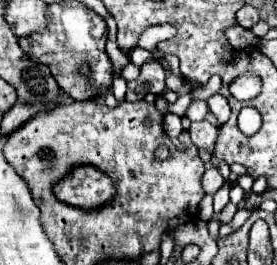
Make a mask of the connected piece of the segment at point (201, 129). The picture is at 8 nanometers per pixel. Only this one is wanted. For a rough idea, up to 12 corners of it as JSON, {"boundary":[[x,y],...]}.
{"boundary":[[194,122],[188,132],[192,144],[212,154],[216,126]]}

